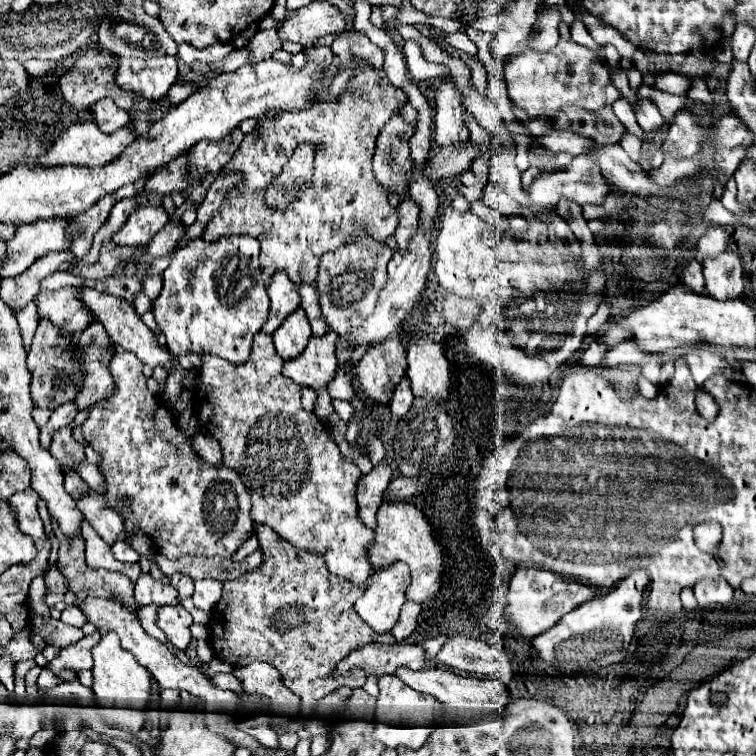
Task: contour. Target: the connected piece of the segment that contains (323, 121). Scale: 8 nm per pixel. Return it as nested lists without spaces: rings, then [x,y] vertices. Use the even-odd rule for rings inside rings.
[[[367,68],[358,72],[348,83],[348,88],[335,103],[325,102],[309,109],[309,111],[281,111],[275,119],[265,119],[259,129],[257,137],[255,131],[245,135],[239,151],[225,167],[227,171],[241,171],[243,185],[231,191],[229,201],[223,209],[213,217],[207,225],[203,239],[217,241],[229,235],[251,235],[261,243],[261,271],[265,275],[275,275],[277,271],[287,271],[291,281],[315,285],[319,259],[327,251],[335,251],[355,229],[367,229],[375,239],[385,241],[389,235],[395,233],[399,225],[397,209],[389,203],[387,191],[375,183],[371,171],[371,159],[375,151],[375,139],[381,133],[381,127],[407,103],[407,95],[403,89],[397,89],[389,83],[383,71],[375,73],[375,69]],[[299,143],[321,145],[319,149],[319,163],[313,163],[313,179],[305,185],[303,193],[297,193],[295,201],[287,209],[271,209],[265,205],[265,191],[281,173],[283,165],[291,159],[293,151]]]

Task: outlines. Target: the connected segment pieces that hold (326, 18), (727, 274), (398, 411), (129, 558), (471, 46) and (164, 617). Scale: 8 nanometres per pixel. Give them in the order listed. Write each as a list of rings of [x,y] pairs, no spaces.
[[[311,1],[309,5],[285,17],[277,33],[281,41],[311,47],[319,37],[337,35],[343,29],[345,29],[345,17],[335,5],[327,1]]]
[[[725,251],[715,259],[705,259],[703,275],[705,275],[705,293],[709,297],[715,297],[717,301],[743,297],[745,291],[743,265],[737,253]]]
[[[403,379],[397,387],[395,387],[395,393],[391,397],[391,403],[389,403],[389,409],[391,413],[397,417],[397,419],[405,419],[409,409],[413,405],[413,393],[411,393],[411,387],[409,387],[409,381]]]
[[[117,541],[115,547],[111,547],[111,549],[113,549],[113,557],[119,559],[119,561],[123,561],[123,563],[135,563],[135,561],[139,561],[139,555],[133,551],[133,547],[127,541]]]
[[[460,30],[455,33],[448,33],[442,36],[443,40],[454,47],[469,55],[477,55],[477,46],[468,38],[464,31]]]
[[[181,605],[159,609],[159,619],[157,619],[159,629],[181,651],[185,651],[191,641],[191,633],[189,633],[191,623],[193,623],[193,617]]]

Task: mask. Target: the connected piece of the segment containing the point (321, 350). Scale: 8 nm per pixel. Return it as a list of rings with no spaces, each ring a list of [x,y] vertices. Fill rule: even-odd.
[[[329,331],[323,337],[311,337],[303,353],[291,361],[283,363],[281,373],[291,377],[301,387],[311,387],[317,391],[317,401],[313,413],[325,421],[331,413],[331,397],[327,393],[329,381],[333,381],[337,373],[337,357],[335,357],[337,333]]]

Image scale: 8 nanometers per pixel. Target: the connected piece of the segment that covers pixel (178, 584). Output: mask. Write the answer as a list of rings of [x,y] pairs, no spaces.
[[[173,575],[171,585],[179,591],[179,599],[191,597],[191,593],[193,593],[193,579],[187,575]]]

